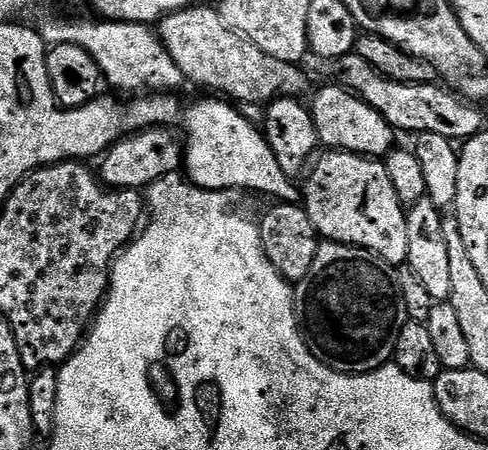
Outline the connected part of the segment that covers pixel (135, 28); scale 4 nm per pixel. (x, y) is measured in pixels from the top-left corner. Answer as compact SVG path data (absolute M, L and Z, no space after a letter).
M46 21L40 25L42 38L50 45L72 43L84 47L96 59L105 84L123 89L129 95L143 91L174 91L184 78L180 67L162 46L162 39L149 25L133 25L123 21Z

